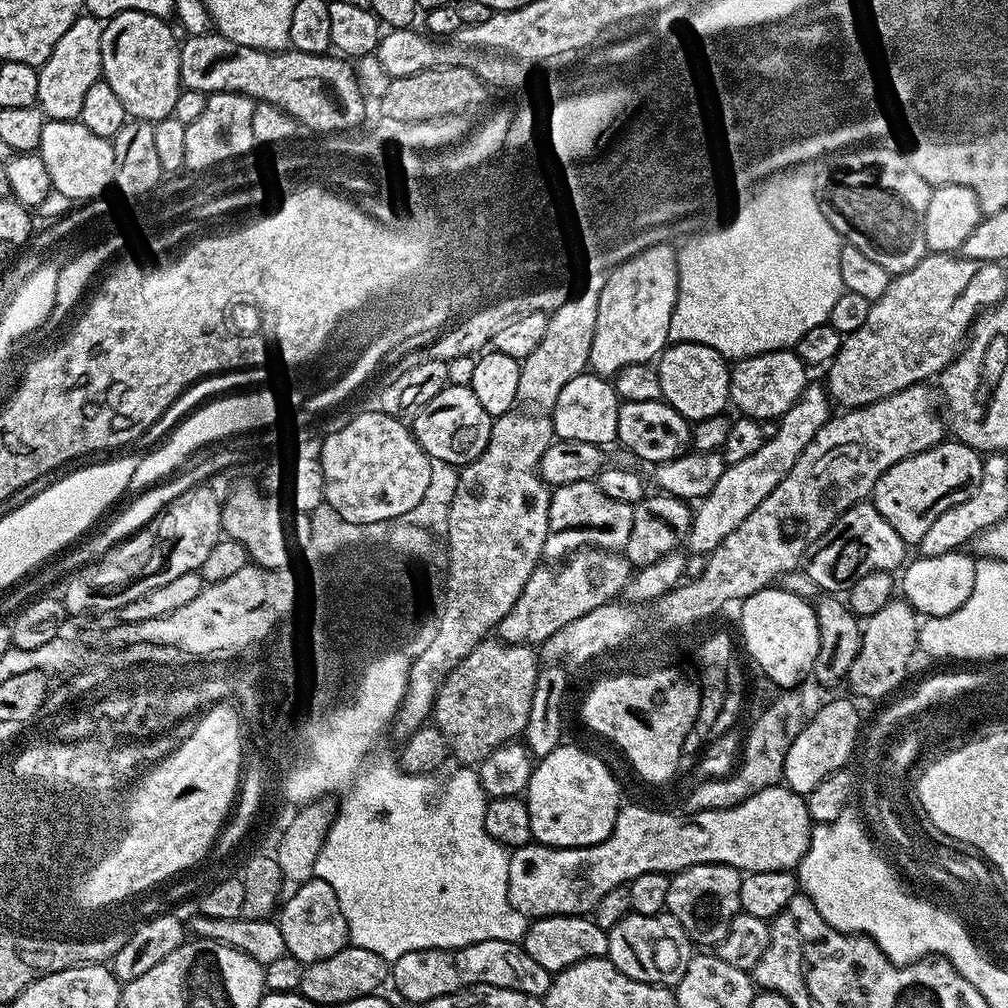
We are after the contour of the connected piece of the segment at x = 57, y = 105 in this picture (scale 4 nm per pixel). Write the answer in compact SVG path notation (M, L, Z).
M81 14L58 38L54 54L38 69L38 98L36 103L48 120L79 120L82 101L94 82L102 79L102 34L104 24L96 17Z

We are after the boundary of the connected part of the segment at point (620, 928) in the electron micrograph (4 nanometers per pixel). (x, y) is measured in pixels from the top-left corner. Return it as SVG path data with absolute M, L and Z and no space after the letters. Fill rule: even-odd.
M665 910L658 914L638 914L629 912L618 926L607 929L608 955L613 966L626 978L634 978L638 982L658 984L675 989L678 982L686 974L686 966L690 966L694 955L692 939L686 934L682 922Z

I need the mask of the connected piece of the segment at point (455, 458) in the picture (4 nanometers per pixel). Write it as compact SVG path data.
M449 384L411 417L410 431L429 460L463 466L475 462L486 450L493 419L482 410L482 400L474 398L471 386Z

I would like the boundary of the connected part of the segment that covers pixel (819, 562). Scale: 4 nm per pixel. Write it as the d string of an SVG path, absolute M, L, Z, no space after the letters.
M861 502L843 512L820 537L807 557L806 571L821 593L840 594L871 571L891 573L899 569L905 563L904 551L906 545L898 530L878 514L871 502Z

